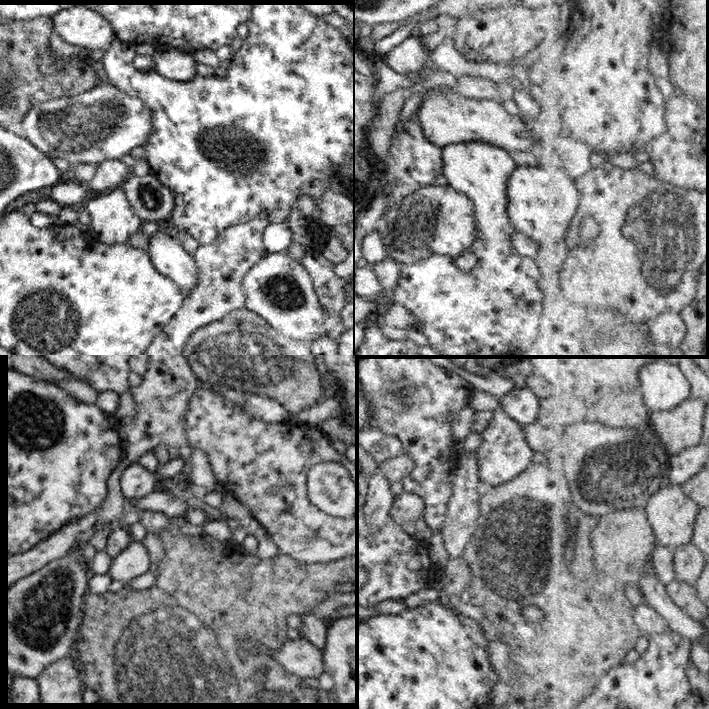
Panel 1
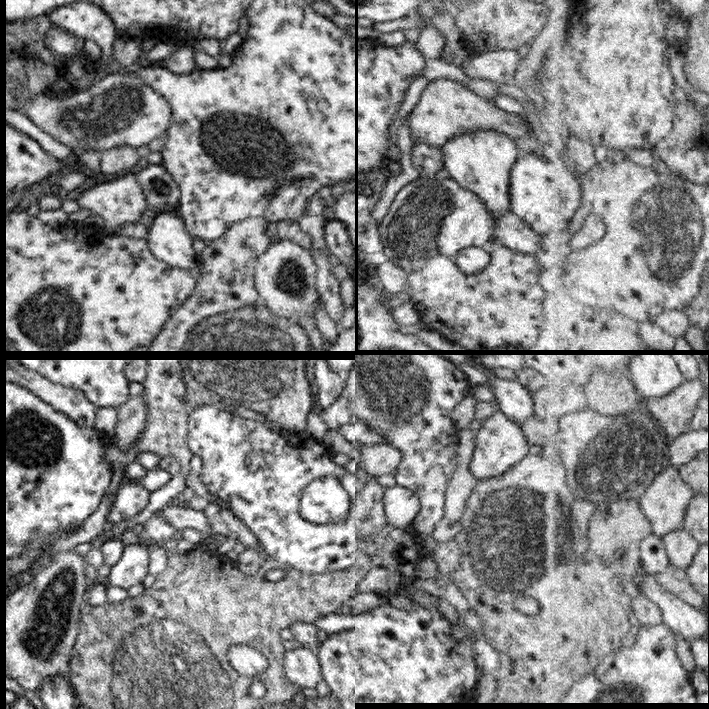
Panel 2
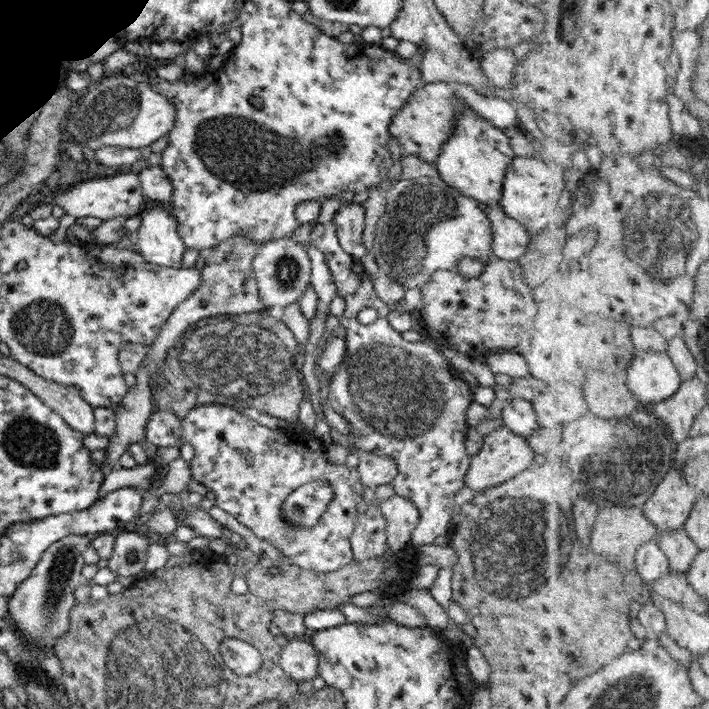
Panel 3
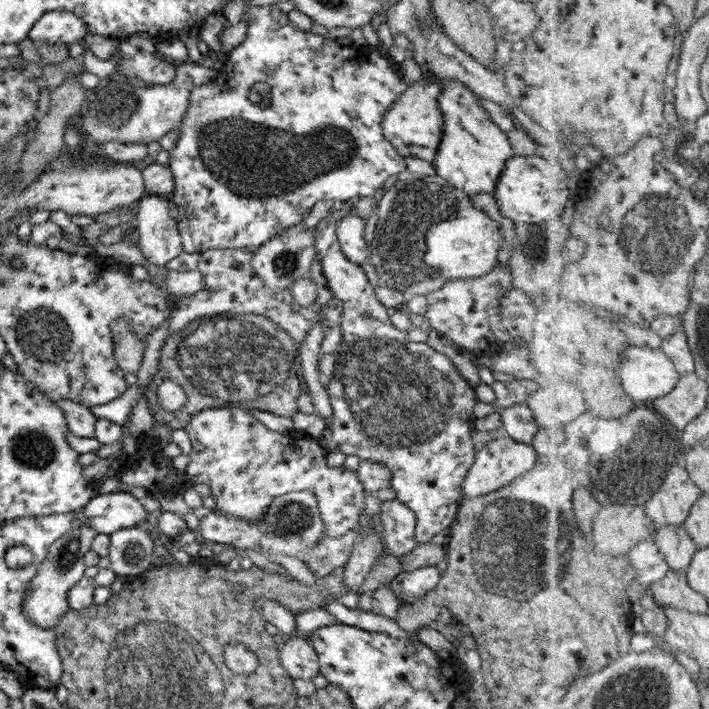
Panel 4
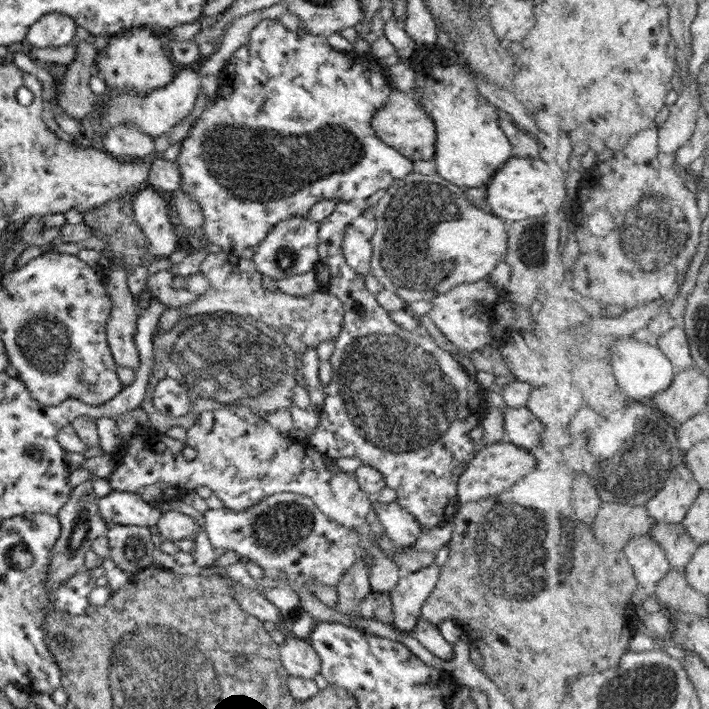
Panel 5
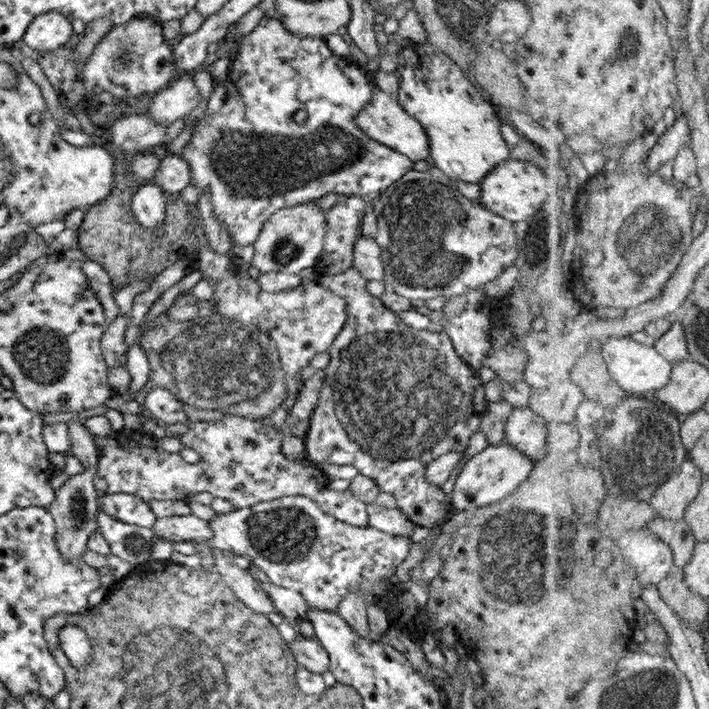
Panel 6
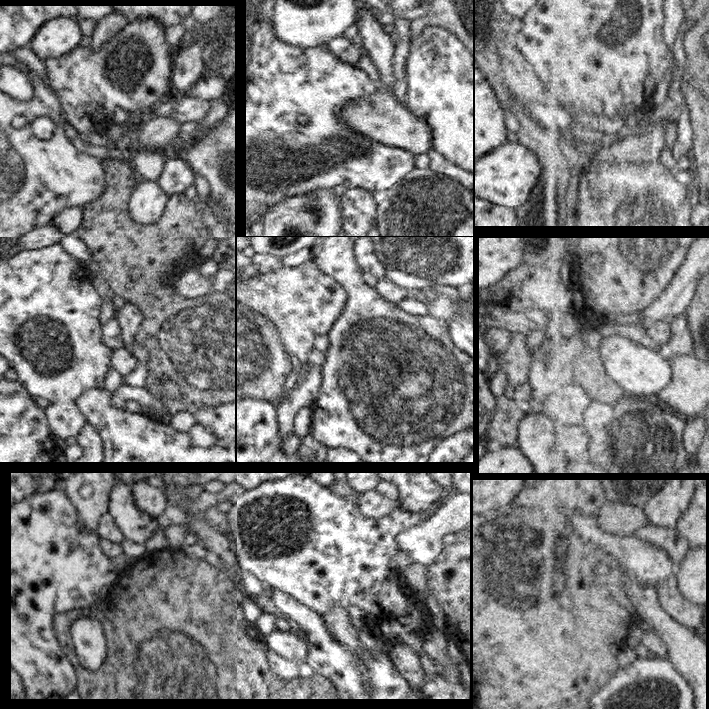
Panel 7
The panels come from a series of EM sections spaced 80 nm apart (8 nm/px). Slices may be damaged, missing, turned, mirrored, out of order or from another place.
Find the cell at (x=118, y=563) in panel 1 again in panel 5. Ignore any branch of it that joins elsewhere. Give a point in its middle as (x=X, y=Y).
(x=131, y=548)

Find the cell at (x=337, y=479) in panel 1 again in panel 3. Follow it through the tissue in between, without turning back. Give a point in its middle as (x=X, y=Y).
(x=302, y=509)

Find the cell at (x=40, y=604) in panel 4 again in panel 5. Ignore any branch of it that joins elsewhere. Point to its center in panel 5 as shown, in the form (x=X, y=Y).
(x=80, y=522)

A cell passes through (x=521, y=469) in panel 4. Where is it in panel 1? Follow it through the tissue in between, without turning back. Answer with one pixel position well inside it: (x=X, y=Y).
(x=503, y=453)

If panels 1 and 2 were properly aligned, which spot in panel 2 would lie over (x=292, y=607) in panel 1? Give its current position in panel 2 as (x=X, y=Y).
(x=289, y=619)

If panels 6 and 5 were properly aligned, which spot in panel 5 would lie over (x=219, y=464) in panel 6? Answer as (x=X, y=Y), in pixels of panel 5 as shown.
(x=224, y=458)

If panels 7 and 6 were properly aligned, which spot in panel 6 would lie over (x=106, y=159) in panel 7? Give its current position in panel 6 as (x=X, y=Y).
(x=103, y=154)

